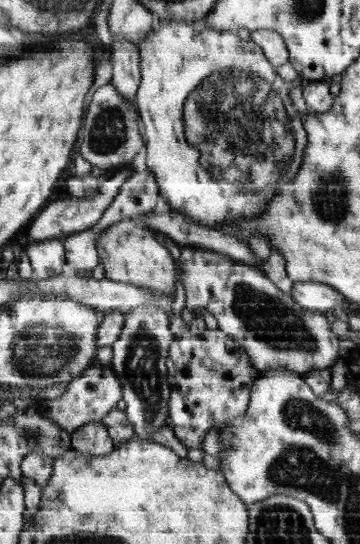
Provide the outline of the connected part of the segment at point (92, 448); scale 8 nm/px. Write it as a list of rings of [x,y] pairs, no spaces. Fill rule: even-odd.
[[[92,422],[84,424],[70,434],[70,448],[80,452],[80,454],[90,454],[90,456],[106,456],[114,450],[114,440],[110,438],[104,422]]]

